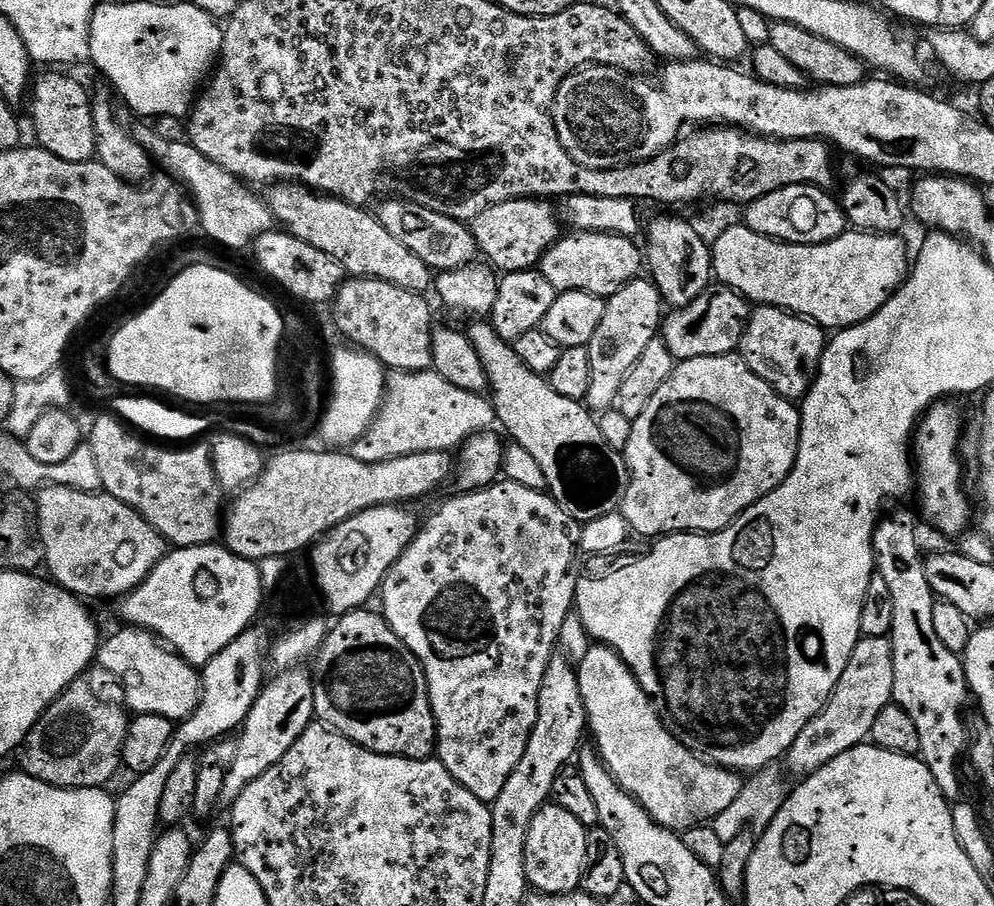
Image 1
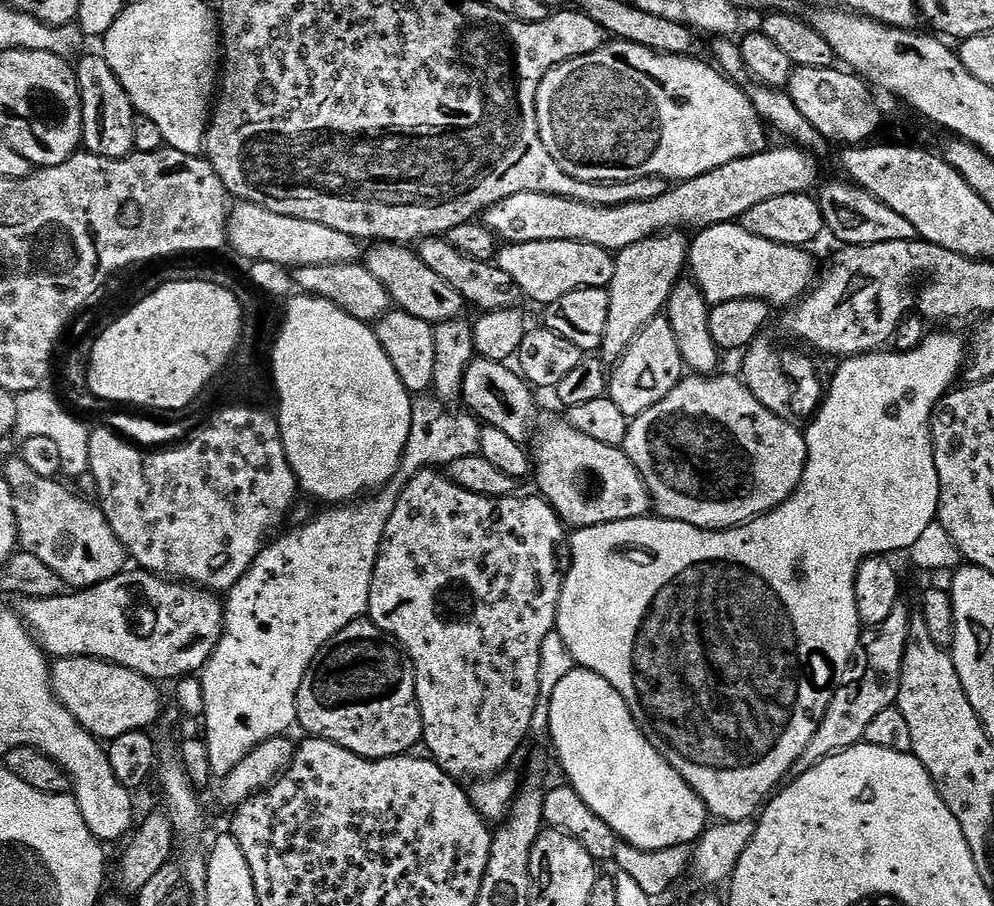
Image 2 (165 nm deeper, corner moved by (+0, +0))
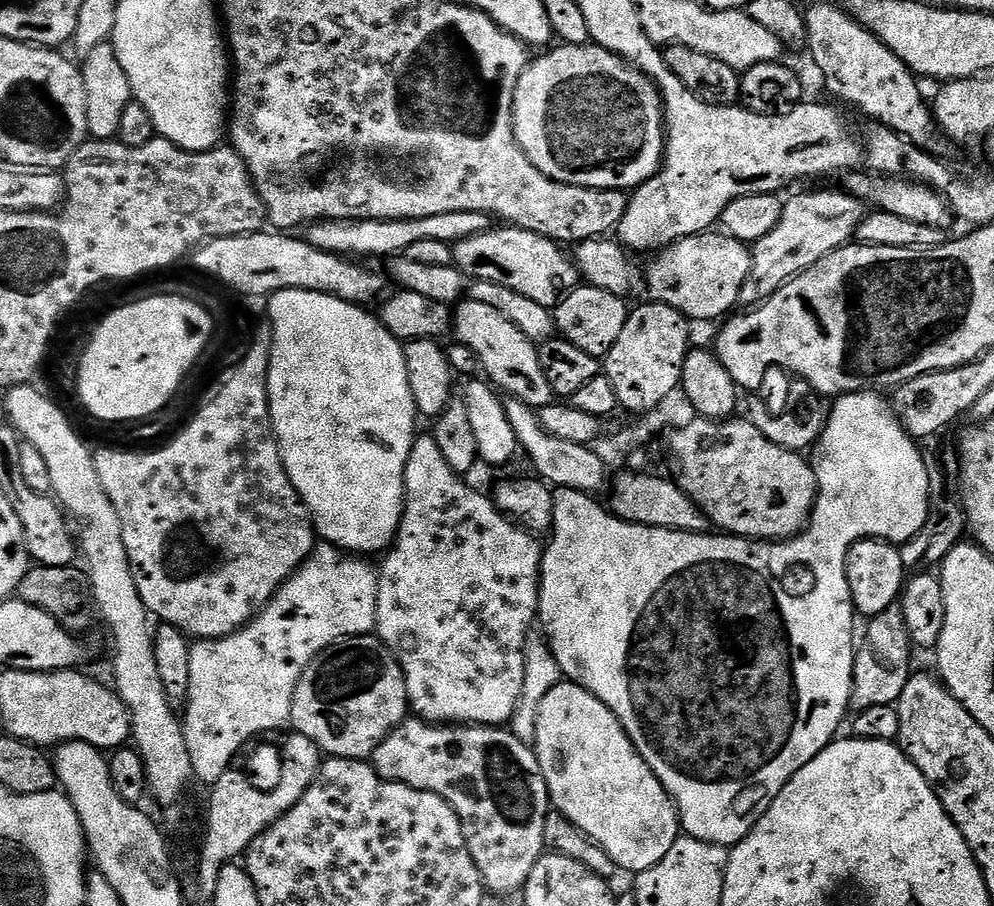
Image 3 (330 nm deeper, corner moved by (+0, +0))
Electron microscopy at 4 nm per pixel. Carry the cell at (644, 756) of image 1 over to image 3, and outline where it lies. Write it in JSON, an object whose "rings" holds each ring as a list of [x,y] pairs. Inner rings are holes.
{"rings":[[[556,684],[554,690],[542,698],[542,706],[538,706],[534,751],[546,778],[551,807],[578,826],[578,830],[585,832],[591,840],[598,842],[598,846],[602,846],[602,850],[606,850],[608,857],[616,863],[617,869],[624,871],[625,868],[631,874],[639,874],[666,858],[670,846],[674,846],[682,834],[680,813],[672,795],[640,757],[616,715],[594,694],[580,684]]]}

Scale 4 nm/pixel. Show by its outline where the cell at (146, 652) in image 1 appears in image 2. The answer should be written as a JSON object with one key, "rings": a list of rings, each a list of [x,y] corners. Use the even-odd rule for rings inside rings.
{"rings":[[[69,656],[60,658],[51,665],[52,688],[56,697],[74,714],[74,718],[91,736],[101,742],[118,738],[118,734],[130,734],[151,729],[152,723],[160,716],[160,692],[157,681],[147,680],[142,674],[124,668],[121,664],[112,664],[109,660],[95,660],[93,656]]]}

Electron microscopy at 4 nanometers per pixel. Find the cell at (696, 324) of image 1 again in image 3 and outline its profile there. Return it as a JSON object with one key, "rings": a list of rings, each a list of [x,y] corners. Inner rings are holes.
{"rings":[[[839,191],[800,192],[787,197],[780,224],[766,238],[751,245],[752,269],[740,291],[741,309],[751,310],[765,304],[779,288],[855,237],[866,217],[866,205],[857,196]]]}

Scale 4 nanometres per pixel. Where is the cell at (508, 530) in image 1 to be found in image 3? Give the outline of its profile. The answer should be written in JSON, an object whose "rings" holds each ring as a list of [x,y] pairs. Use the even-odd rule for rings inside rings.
{"rings":[[[420,434],[412,441],[410,458],[404,467],[404,513],[396,541],[383,557],[384,565],[379,565],[378,606],[376,607],[376,632],[384,641],[384,647],[395,656],[404,671],[406,690],[408,691],[408,707],[419,719],[430,724],[482,724],[485,726],[504,726],[511,721],[520,705],[524,679],[526,678],[526,658],[524,651],[528,648],[528,637],[533,631],[540,610],[540,562],[542,544],[537,537],[521,528],[514,520],[508,519],[498,511],[495,503],[488,500],[480,492],[475,492],[468,484],[463,484],[461,473],[450,470],[446,466],[446,458],[442,458],[442,450],[438,450],[436,439],[431,434]]]}

